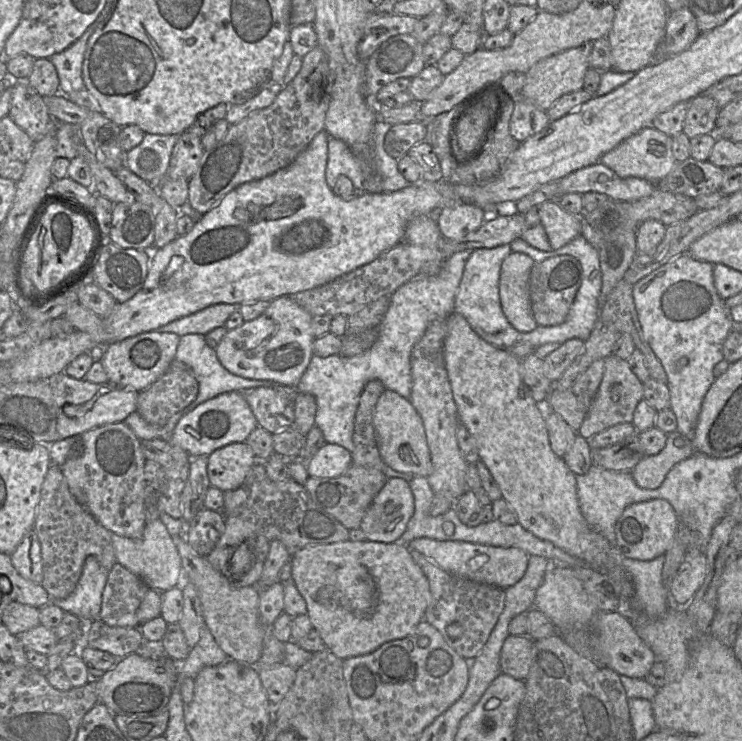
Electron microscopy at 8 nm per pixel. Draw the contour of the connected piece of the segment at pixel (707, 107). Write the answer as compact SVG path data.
M698 95L689 101L683 132L690 138L714 133L720 108L708 95Z

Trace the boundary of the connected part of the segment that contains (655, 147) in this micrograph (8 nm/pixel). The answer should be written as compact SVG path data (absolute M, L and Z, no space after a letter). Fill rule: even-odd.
M650 125L606 152L601 156L599 163L610 168L621 178L636 177L658 184L672 171L677 163L672 153L672 142L671 136Z

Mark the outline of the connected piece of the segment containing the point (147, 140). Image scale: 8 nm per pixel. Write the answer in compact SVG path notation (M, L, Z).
M145 133L142 142L125 153L125 166L150 185L165 179L176 135Z

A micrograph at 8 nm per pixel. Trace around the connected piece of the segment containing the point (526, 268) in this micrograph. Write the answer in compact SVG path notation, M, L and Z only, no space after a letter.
M511 252L501 264L500 305L508 322L520 332L531 332L538 326L531 311L528 288L534 263L526 254Z

